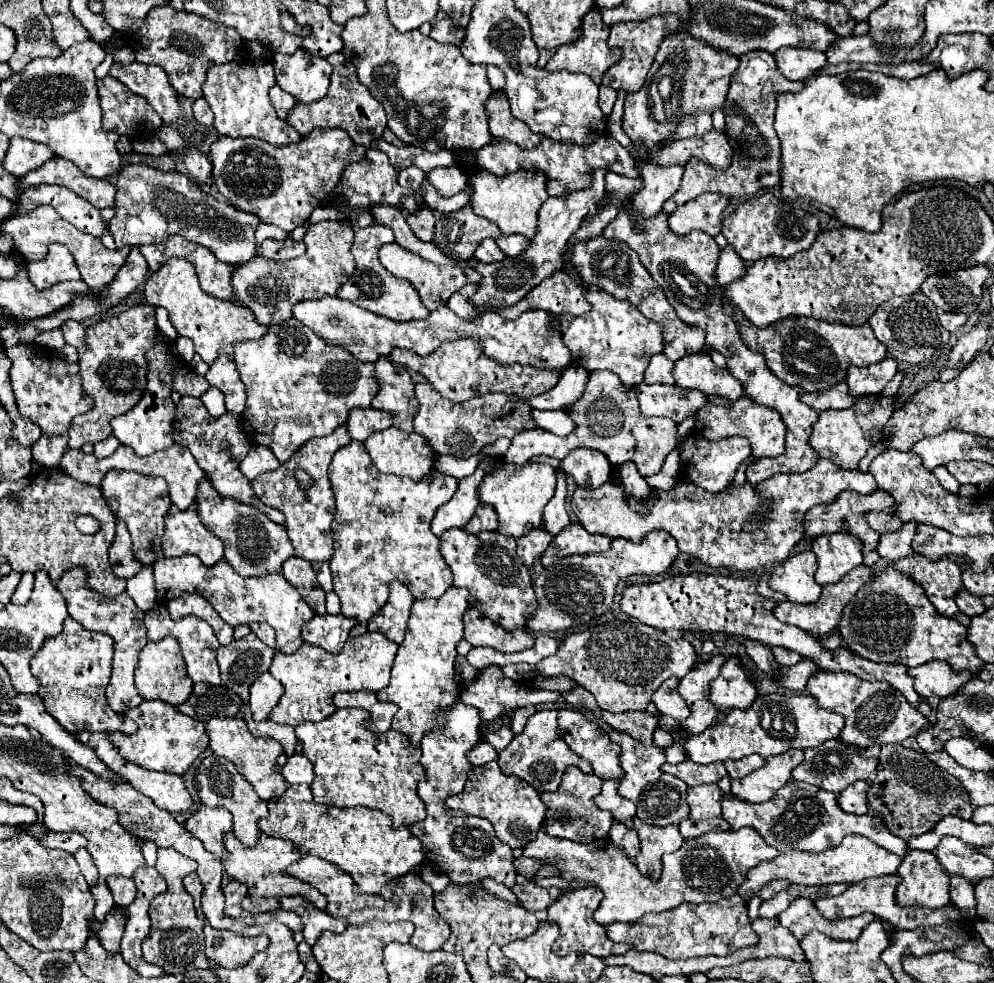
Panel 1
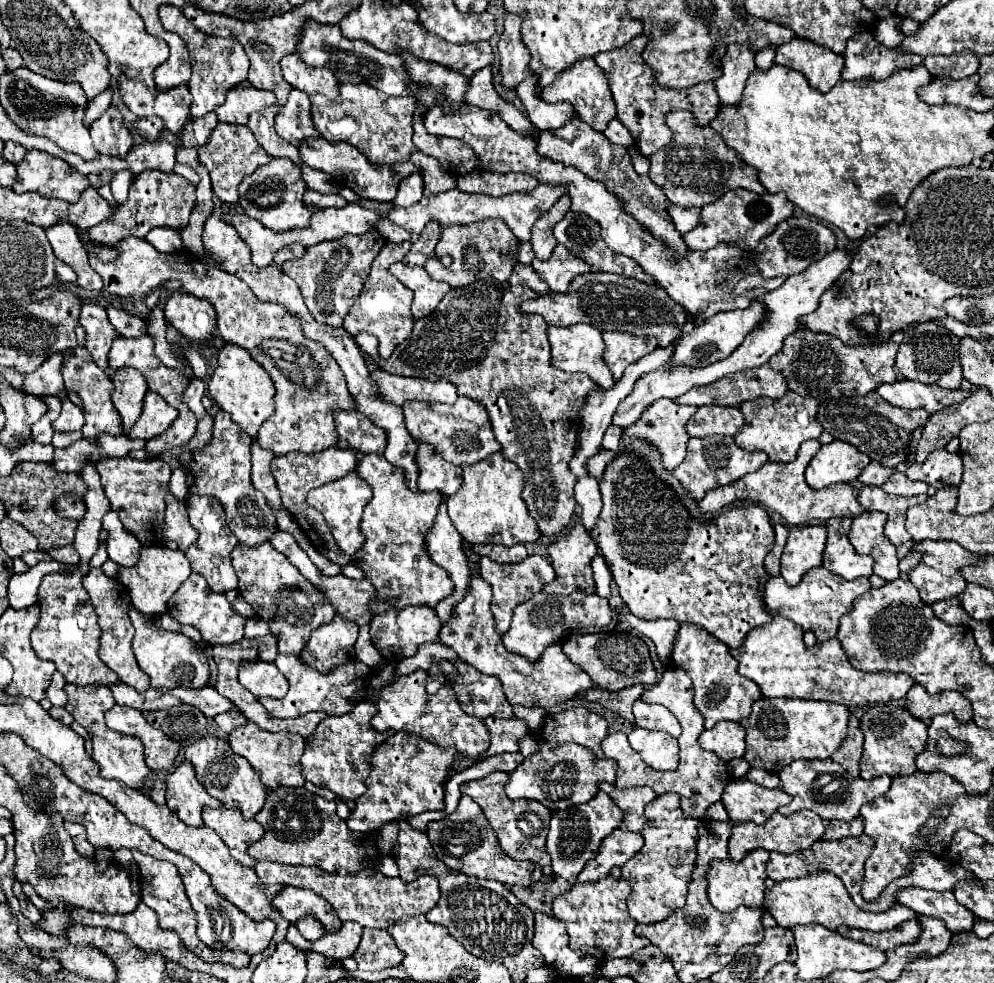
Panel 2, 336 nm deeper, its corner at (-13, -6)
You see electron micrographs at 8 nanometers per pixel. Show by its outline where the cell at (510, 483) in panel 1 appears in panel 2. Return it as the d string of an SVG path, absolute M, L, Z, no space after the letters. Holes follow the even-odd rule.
M500 452L490 454L486 460L464 466L464 482L460 490L446 498L448 516L460 536L470 542L490 542L490 544L528 544L540 538L536 520L528 514L526 502L522 500L524 474L514 462L508 462Z

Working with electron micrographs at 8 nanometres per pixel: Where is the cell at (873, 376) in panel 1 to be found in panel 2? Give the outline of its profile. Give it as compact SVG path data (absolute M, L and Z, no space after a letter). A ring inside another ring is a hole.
M896 380L892 384L880 384L876 392L898 408L924 408L928 414L934 414L950 404L958 404L970 396L970 392L946 390L940 386L924 386L922 382L912 380Z

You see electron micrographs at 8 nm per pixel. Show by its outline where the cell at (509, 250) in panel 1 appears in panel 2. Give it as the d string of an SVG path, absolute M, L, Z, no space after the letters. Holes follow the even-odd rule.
M558 244L554 248L550 260L544 260L544 262L534 260L532 268L536 270L536 274L540 274L540 278L550 286L552 292L566 292L566 288L574 276L592 272L592 268L584 260L568 254L566 246L562 246L562 244Z

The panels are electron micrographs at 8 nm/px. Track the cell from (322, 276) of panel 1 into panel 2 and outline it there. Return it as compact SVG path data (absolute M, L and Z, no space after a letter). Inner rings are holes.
M370 230L360 236L348 234L340 240L310 246L302 258L284 262L282 270L298 284L302 298L316 322L328 326L342 326L342 320L350 312L354 298L360 294L362 284L370 274L370 264L380 252L382 244L384 238L378 234L378 230Z

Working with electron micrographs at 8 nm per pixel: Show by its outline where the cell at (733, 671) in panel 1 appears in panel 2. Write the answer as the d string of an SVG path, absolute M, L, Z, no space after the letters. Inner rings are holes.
M680 624L678 640L674 642L672 662L686 670L688 676L692 678L694 706L702 712L706 728L712 728L720 720L740 722L742 718L748 718L752 704L762 698L762 692L756 686L756 682L736 672L738 662L732 658L730 648L696 624Z

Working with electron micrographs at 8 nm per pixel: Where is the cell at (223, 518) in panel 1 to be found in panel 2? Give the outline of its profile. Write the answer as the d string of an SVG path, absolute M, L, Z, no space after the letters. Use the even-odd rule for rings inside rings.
M218 410L214 418L214 434L212 440L194 452L194 464L188 466L188 492L200 496L214 496L226 510L228 528L238 538L240 544L256 548L262 542L268 542L272 534L278 530L272 508L266 504L262 492L258 492L250 482L250 446L252 438L240 430L230 420L230 414Z

